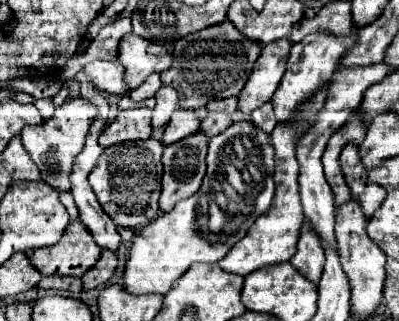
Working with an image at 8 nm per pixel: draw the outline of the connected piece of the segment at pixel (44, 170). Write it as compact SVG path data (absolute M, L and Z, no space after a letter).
M67 98L65 104L57 106L55 116L39 126L25 126L21 132L21 142L27 150L27 154L31 156L31 160L37 164L39 172L41 172L41 180L45 184L49 184L53 190L57 192L65 192L71 190L71 170L75 164L77 154L83 150L85 146L85 138L89 134L89 128L95 120L97 114L97 106L91 104L85 98Z

